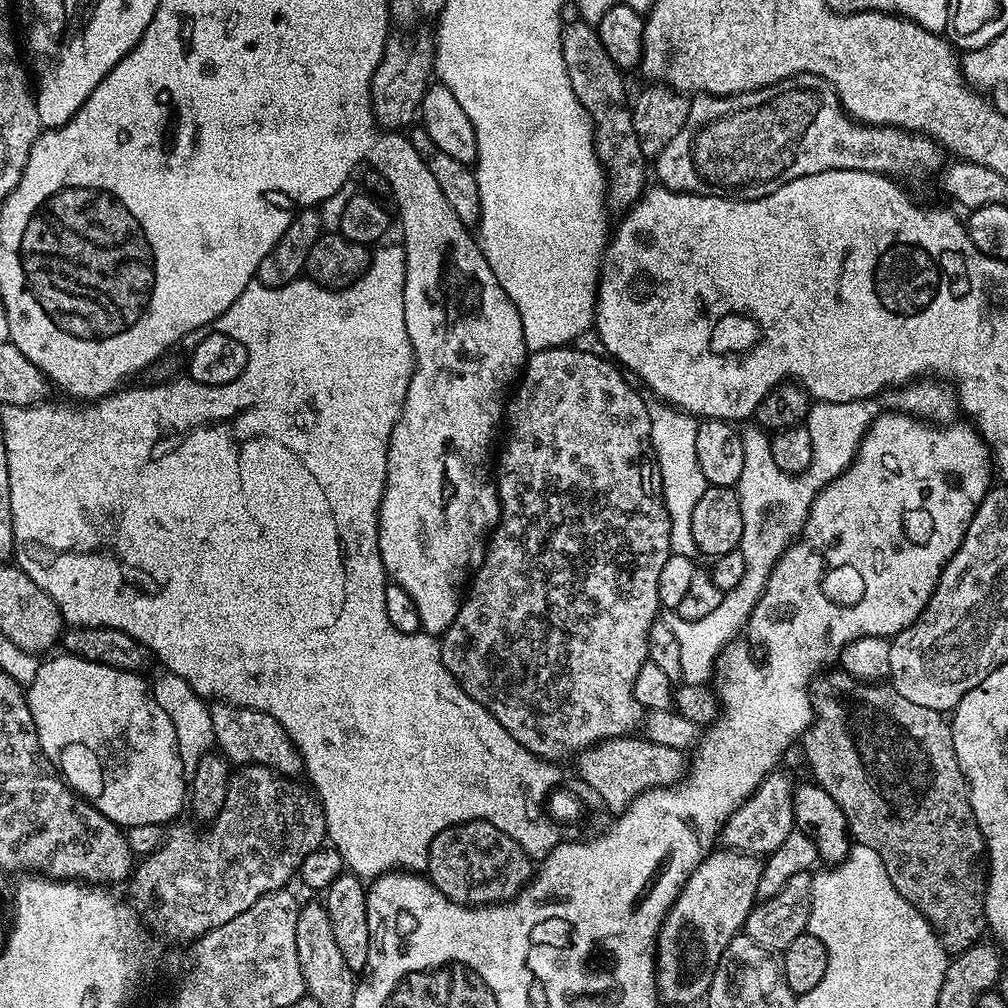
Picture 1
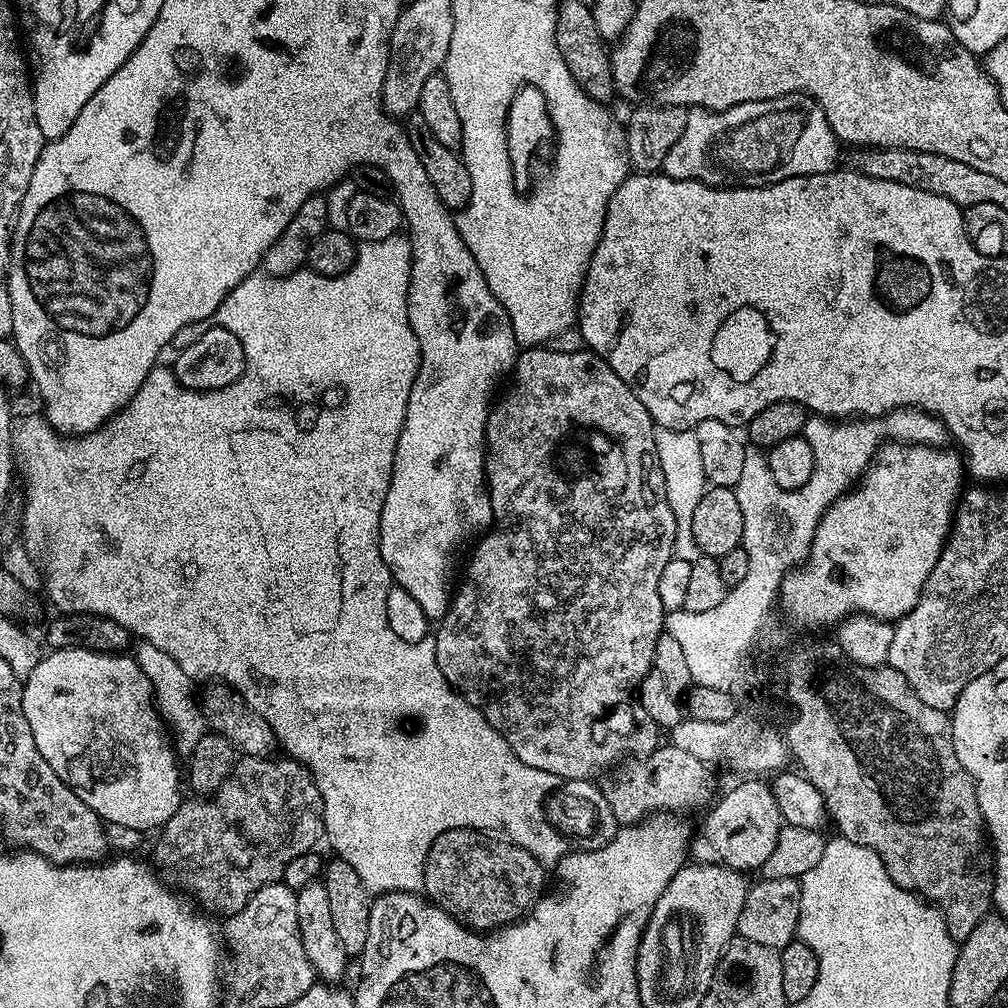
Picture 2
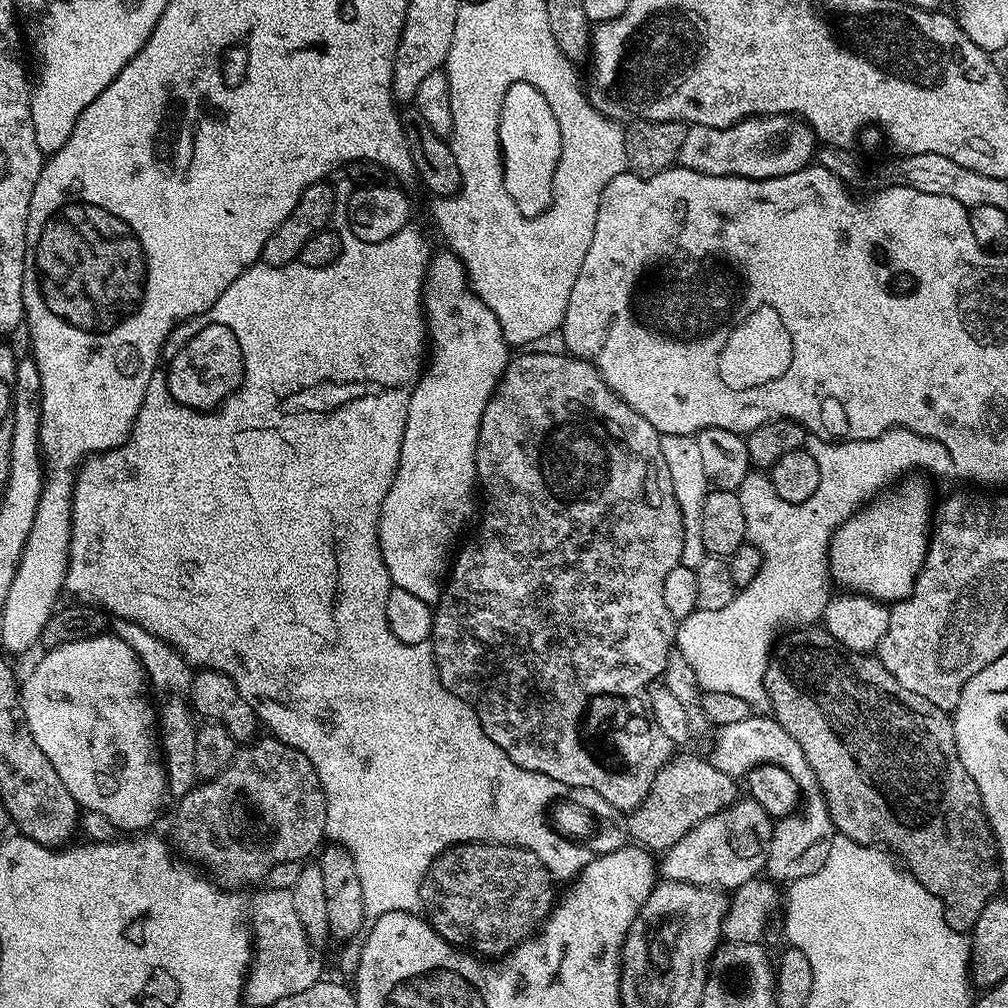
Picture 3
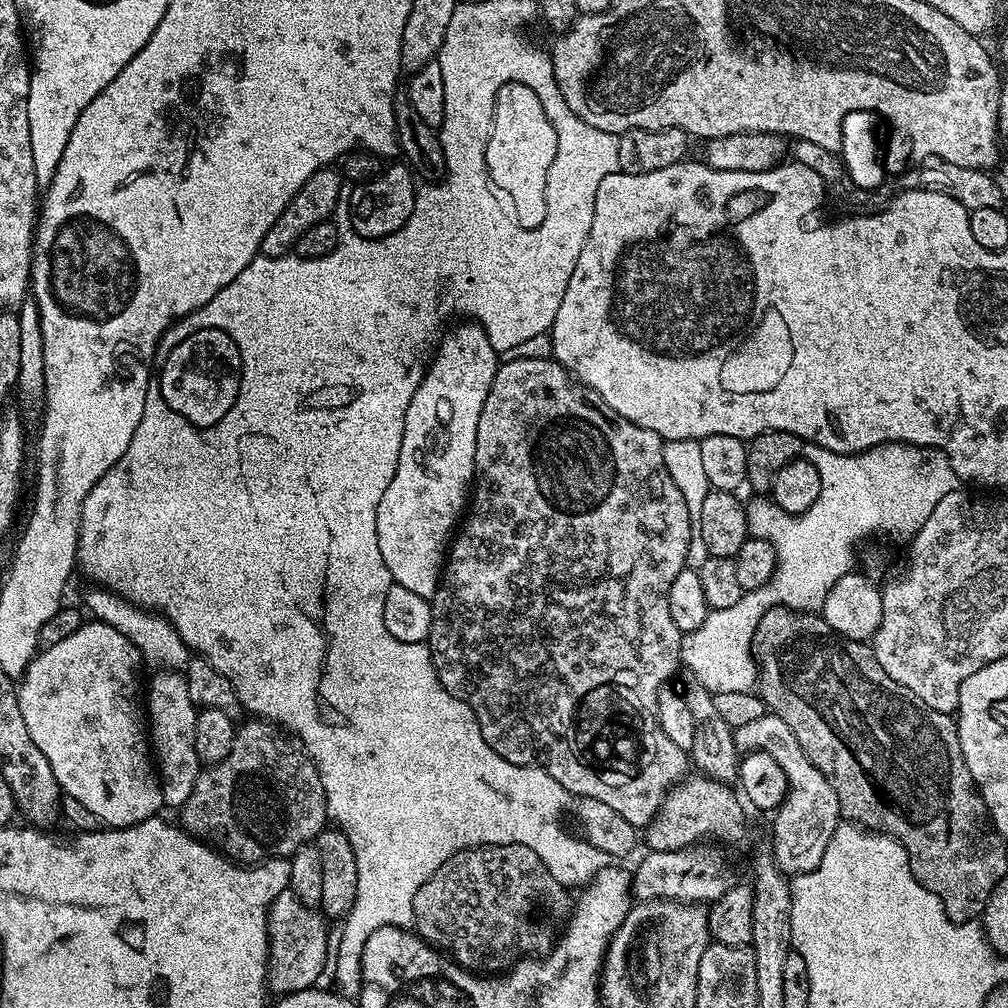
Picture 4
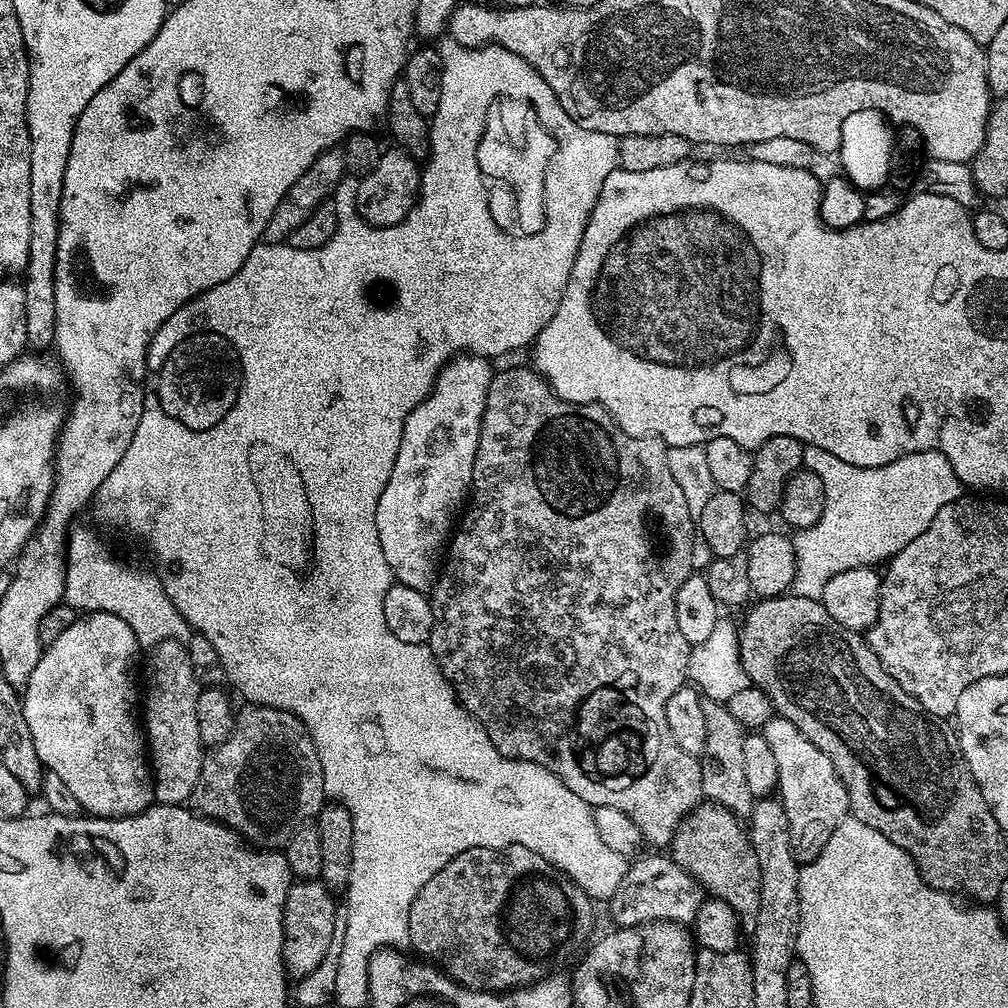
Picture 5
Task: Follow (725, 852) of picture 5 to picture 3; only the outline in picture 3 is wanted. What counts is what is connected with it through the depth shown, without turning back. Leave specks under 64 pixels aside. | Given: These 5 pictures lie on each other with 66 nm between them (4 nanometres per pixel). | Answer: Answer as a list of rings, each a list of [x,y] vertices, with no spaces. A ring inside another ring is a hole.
[[[673,755],[672,759],[662,766],[662,770],[658,770],[648,797],[627,817],[627,835],[639,847],[645,850],[654,848],[657,851],[655,853],[663,854],[667,848],[674,846],[674,842],[678,842],[678,838],[698,826],[698,822],[735,804],[738,799],[736,783],[733,777],[722,774],[722,770],[715,768],[711,759]]]

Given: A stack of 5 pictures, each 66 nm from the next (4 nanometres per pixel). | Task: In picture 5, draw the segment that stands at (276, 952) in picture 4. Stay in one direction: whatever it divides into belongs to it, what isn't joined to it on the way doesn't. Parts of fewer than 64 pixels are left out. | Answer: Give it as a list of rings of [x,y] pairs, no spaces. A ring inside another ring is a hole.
[[[319,878],[300,880],[293,883],[286,894],[284,907],[284,967],[289,977],[299,978],[310,974],[326,958],[326,949],[330,947],[330,938],[334,935],[334,914],[338,901],[332,896],[327,884]]]

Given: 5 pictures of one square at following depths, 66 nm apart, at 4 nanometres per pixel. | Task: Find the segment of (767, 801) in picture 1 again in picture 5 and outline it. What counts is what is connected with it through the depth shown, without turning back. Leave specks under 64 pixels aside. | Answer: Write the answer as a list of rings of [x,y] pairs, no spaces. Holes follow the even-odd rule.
[[[652,854],[633,859],[622,878],[619,890],[610,897],[613,925],[633,928],[650,920],[672,920],[675,924],[691,925],[697,910],[705,902],[706,893],[695,877],[675,864],[668,854]]]

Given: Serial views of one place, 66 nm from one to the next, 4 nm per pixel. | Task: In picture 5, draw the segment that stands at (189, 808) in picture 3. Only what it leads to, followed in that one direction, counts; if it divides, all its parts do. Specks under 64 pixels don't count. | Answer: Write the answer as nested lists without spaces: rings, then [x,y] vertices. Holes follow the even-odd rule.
[[[248,704],[236,712],[236,724],[230,738],[215,745],[205,755],[202,774],[192,791],[191,807],[202,816],[218,820],[244,837],[249,844],[269,850],[287,844],[298,821],[292,816],[319,816],[326,803],[322,762],[318,762],[318,750],[314,737],[300,717],[285,708],[271,708],[265,704]]]

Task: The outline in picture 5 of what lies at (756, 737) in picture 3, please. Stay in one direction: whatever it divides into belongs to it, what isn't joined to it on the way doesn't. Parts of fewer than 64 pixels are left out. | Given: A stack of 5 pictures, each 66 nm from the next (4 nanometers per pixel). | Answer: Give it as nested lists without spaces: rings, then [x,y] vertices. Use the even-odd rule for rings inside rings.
[[[773,715],[770,722],[766,722],[762,729],[766,738],[766,746],[774,753],[774,762],[778,762],[778,784],[788,791],[786,807],[788,810],[788,829],[792,851],[797,861],[807,862],[813,860],[826,846],[830,834],[849,815],[848,795],[846,786],[838,778],[830,758],[794,726],[785,716]]]

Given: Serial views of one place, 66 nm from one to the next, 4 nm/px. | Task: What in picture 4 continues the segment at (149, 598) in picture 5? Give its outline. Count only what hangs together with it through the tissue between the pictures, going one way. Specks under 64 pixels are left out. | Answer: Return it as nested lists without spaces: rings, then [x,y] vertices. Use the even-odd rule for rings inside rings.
[[[99,586],[89,587],[89,592],[84,596],[83,607],[93,612],[95,619],[102,624],[114,626],[118,634],[130,638],[130,642],[140,652],[145,661],[148,660],[160,670],[184,670],[187,669],[190,659],[190,649],[186,642],[178,634],[178,630],[163,614],[146,608],[139,604],[132,604],[124,596],[116,592],[109,592],[108,589]]]

